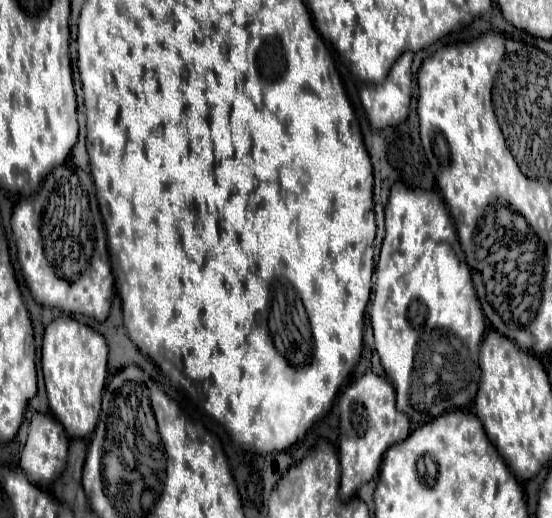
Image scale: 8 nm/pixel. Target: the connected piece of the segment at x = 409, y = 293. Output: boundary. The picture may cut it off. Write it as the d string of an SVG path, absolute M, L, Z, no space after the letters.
M397 182L391 186L391 196L389 196L389 204L385 208L385 240L381 246L381 254L379 254L379 262L377 262L377 270L375 270L375 286L372 287L372 298L370 301L369 315L371 324L373 324L373 334L375 334L375 348L381 356L381 364L387 372L387 376L391 378L395 392L397 392L397 410L409 414L409 418L415 424L425 424L433 418L437 418L439 414L443 414L449 408L459 408L465 406L473 400L477 386L479 386L479 366L477 366L477 350L485 332L485 316L481 312L481 304L477 300L473 282L471 282L471 274L469 274L469 266L465 264L465 254L461 252L453 222L449 218L449 210L443 202L443 198L435 192L435 190L413 190L407 188L405 184Z

